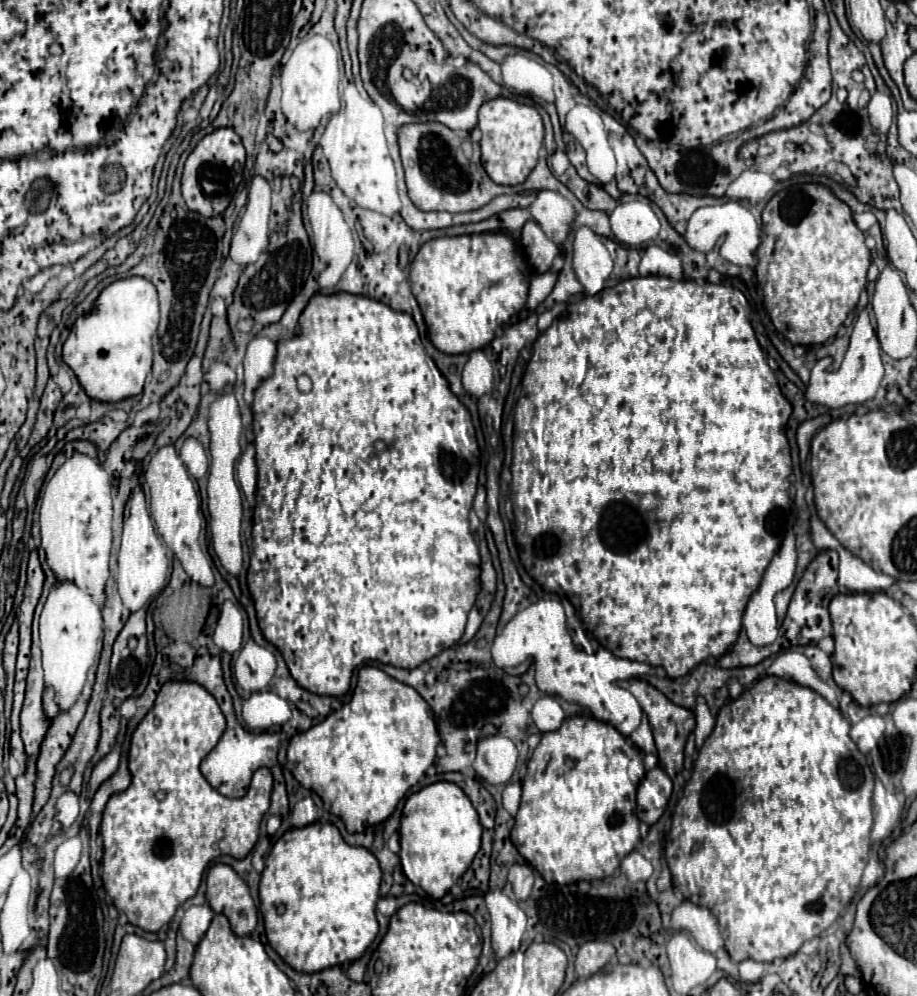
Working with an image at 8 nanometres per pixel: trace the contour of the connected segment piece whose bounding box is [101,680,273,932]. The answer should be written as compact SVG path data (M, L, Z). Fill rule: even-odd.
M167 682L157 694L151 712L141 720L131 738L129 770L133 776L125 792L113 794L105 806L101 836L105 844L103 856L103 884L119 912L127 916L133 926L145 932L157 932L165 926L175 910L195 896L203 872L209 862L221 854L245 858L259 836L259 826L269 810L273 776L269 768L259 768L243 798L223 798L199 772L201 760L215 748L225 732L225 716L217 700L195 682Z

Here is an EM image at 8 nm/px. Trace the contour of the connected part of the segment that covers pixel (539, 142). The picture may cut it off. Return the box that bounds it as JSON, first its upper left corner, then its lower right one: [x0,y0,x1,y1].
[479,98,545,186]

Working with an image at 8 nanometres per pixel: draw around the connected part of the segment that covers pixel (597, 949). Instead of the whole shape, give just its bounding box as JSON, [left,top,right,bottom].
[575,940,615,978]

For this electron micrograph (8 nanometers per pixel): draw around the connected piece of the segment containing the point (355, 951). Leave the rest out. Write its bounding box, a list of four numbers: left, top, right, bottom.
[259,822,381,972]

